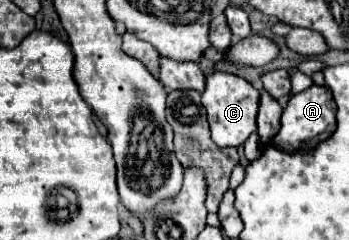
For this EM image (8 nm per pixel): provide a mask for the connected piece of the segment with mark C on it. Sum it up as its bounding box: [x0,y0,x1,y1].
[201,71,259,147]

